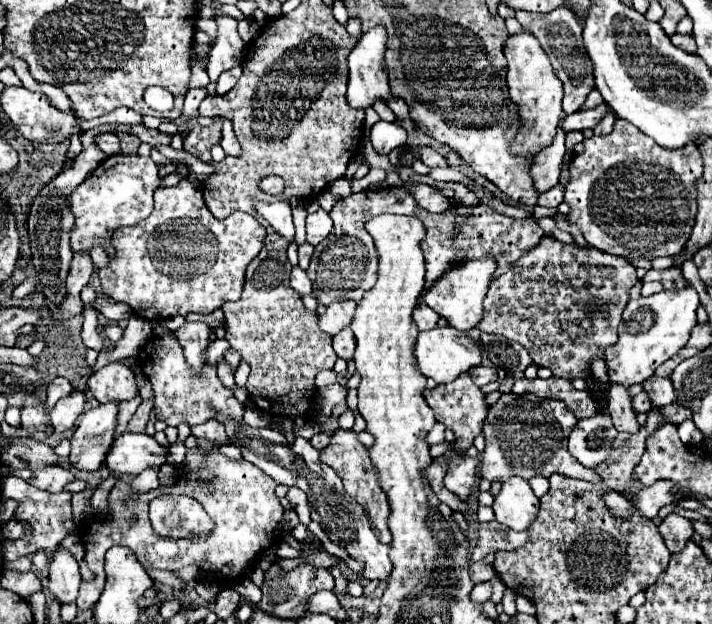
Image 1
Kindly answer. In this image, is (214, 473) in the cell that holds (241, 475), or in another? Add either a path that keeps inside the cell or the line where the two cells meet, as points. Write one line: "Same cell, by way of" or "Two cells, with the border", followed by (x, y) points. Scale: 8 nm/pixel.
Same cell, by way of (228, 472)

